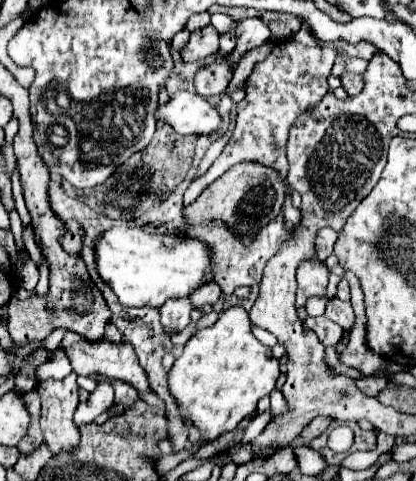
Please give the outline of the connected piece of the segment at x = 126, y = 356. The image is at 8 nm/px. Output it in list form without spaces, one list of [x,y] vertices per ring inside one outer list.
[[[67,331],[63,341],[61,341],[61,347],[67,355],[67,359],[71,361],[71,367],[77,375],[87,375],[87,377],[93,377],[93,375],[105,375],[109,379],[119,379],[119,381],[125,381],[129,385],[133,385],[137,391],[141,393],[151,393],[149,389],[149,381],[145,377],[145,371],[139,367],[139,361],[137,361],[137,355],[133,353],[133,347],[129,343],[121,343],[121,345],[115,345],[115,343],[105,343],[105,341],[97,341],[97,343],[89,343],[85,341],[83,337],[77,337],[77,333],[73,331]]]

